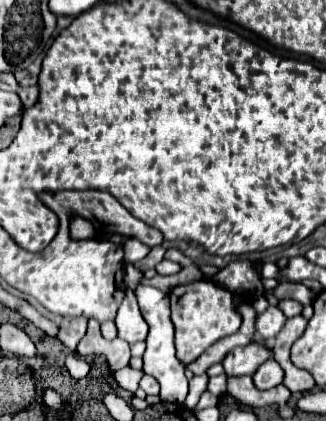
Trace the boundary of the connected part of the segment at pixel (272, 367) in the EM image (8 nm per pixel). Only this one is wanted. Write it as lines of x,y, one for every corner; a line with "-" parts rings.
274,360
264,362
264,366
260,366
254,374
254,384
258,390
270,390
282,382
284,382
284,370

